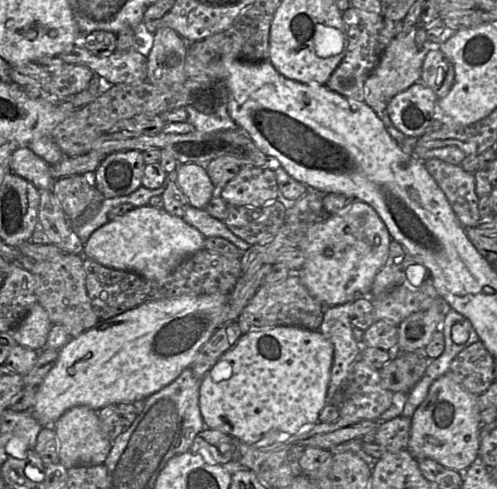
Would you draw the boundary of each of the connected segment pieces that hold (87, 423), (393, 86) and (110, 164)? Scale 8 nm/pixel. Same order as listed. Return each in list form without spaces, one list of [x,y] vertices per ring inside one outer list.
[[[87,406],[67,410],[53,426],[59,444],[60,463],[67,469],[77,466],[94,466],[104,463],[112,443],[102,430],[97,411]]]
[[[415,30],[400,33],[384,50],[377,66],[365,83],[365,100],[376,113],[386,110],[391,99],[398,93],[408,89],[416,82],[420,82],[423,56],[415,44]]]
[[[119,151],[107,155],[95,172],[95,187],[104,198],[129,195],[142,185],[143,152]]]

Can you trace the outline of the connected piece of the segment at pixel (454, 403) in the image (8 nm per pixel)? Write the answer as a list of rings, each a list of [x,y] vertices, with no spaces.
[[[447,373],[431,384],[426,398],[412,416],[407,450],[416,459],[430,458],[463,473],[479,457],[481,428],[479,396],[465,390]]]

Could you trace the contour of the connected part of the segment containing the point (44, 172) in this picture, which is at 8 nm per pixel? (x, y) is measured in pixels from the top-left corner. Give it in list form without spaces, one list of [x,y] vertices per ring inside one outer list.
[[[28,146],[17,147],[11,154],[11,172],[31,182],[40,191],[51,190],[55,179],[51,165],[31,151]]]

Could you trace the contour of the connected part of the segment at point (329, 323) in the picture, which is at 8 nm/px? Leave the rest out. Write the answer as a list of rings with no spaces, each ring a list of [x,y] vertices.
[[[353,302],[325,307],[319,331],[333,344],[334,357],[327,390],[327,403],[339,407],[339,393],[348,374],[361,355],[362,345],[356,341],[351,324]]]

